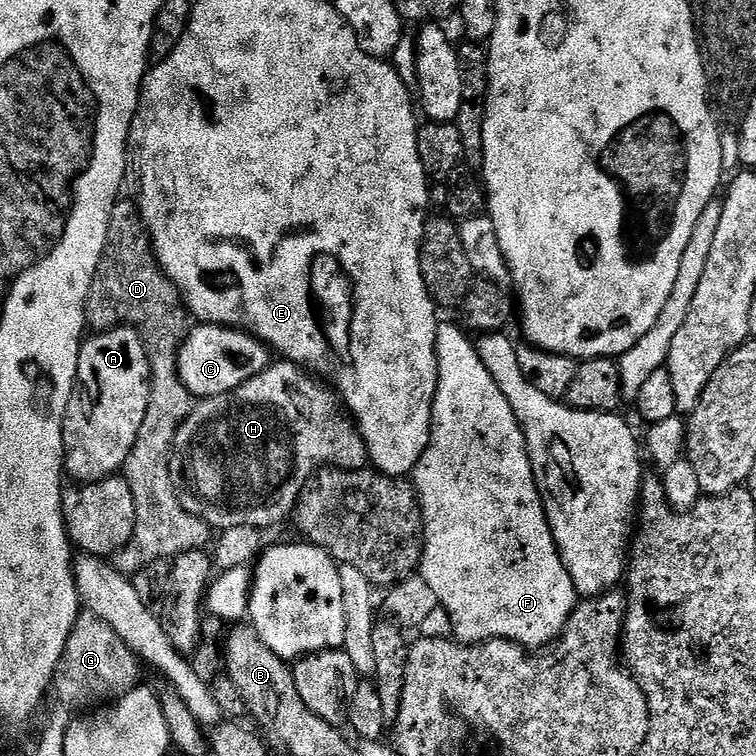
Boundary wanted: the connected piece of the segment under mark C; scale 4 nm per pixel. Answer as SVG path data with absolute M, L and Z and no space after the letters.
M200 322L188 329L188 337L180 348L178 374L184 388L190 390L193 398L209 400L212 396L226 394L250 378L262 374L262 370L266 370L273 360L268 345L256 336L238 328Z

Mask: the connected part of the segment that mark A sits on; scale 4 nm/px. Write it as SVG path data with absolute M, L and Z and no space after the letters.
M121 326L118 328L109 328L107 332L97 332L89 335L87 339L80 345L80 361L78 362L78 370L76 371L76 386L72 394L72 401L68 403L68 412L64 416L64 471L70 477L73 476L73 481L79 482L80 484L93 484L99 480L104 480L107 476L115 476L123 469L125 462L130 458L130 450L134 450L134 442L140 437L140 431L142 430L142 422L148 418L148 403L150 402L150 394L152 393L152 364L148 361L148 349L144 346L144 340L140 337L139 332L134 328L127 326Z

